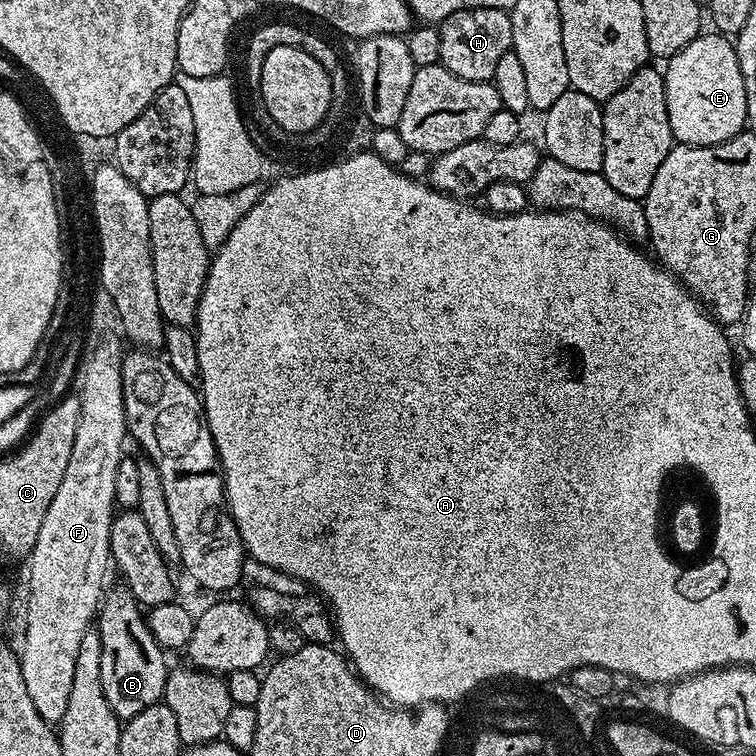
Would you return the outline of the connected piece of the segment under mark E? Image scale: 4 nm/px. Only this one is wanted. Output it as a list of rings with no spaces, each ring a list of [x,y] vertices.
[[[711,35],[695,36],[682,51],[667,57],[668,68],[663,69],[664,85],[666,86],[666,110],[670,114],[672,139],[678,144],[714,146],[734,138],[748,128],[746,82],[742,78],[742,66],[738,62],[736,45],[727,36]]]

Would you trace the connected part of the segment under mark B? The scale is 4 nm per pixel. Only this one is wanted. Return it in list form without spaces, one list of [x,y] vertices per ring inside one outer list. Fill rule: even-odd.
[[[117,586],[103,597],[95,621],[95,631],[100,634],[102,642],[102,694],[106,702],[110,702],[110,710],[114,710],[116,719],[123,722],[134,718],[134,714],[142,714],[146,706],[154,706],[164,699],[164,687],[170,671],[170,664],[164,661],[165,649],[154,638],[146,619],[145,609],[134,598],[130,589]]]

